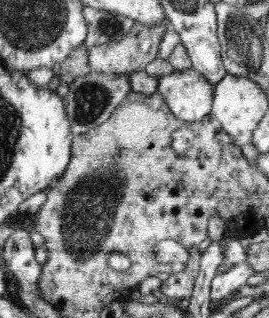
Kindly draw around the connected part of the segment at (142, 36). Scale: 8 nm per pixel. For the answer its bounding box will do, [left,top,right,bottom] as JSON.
[88,18,169,74]

